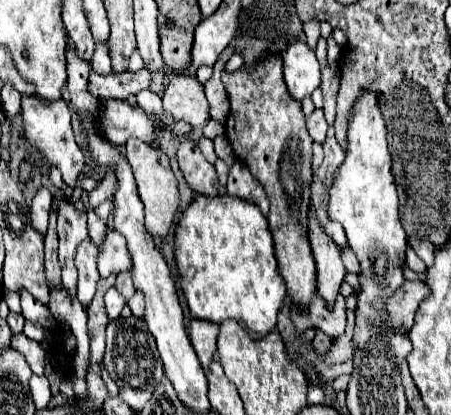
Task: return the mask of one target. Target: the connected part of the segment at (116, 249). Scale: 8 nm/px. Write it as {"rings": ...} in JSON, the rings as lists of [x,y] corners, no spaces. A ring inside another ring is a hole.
{"rings":[[[107,229],[103,241],[97,245],[97,269],[103,279],[119,273],[129,271],[131,261],[125,247],[125,237],[115,229]]]}

